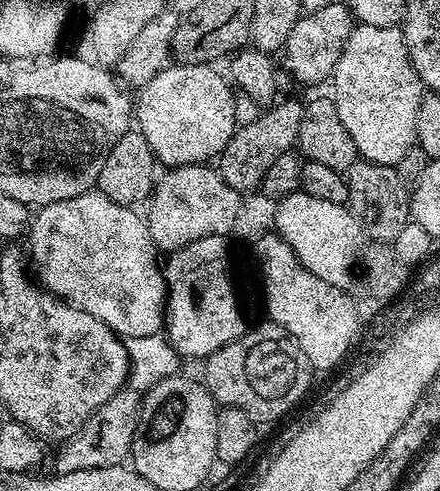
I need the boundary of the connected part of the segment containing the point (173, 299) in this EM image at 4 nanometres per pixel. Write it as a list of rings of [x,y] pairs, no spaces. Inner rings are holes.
[[[206,237],[205,239],[197,239],[193,243],[189,243],[180,249],[178,253],[170,254],[168,265],[165,265],[165,280],[167,283],[167,299],[165,302],[165,337],[170,341],[171,346],[175,348],[180,358],[187,359],[187,357],[199,357],[199,359],[206,359],[213,355],[215,351],[223,345],[231,341],[238,340],[245,332],[243,326],[243,309],[239,306],[239,297],[235,294],[235,285],[231,282],[231,261],[227,258],[227,237]]]

